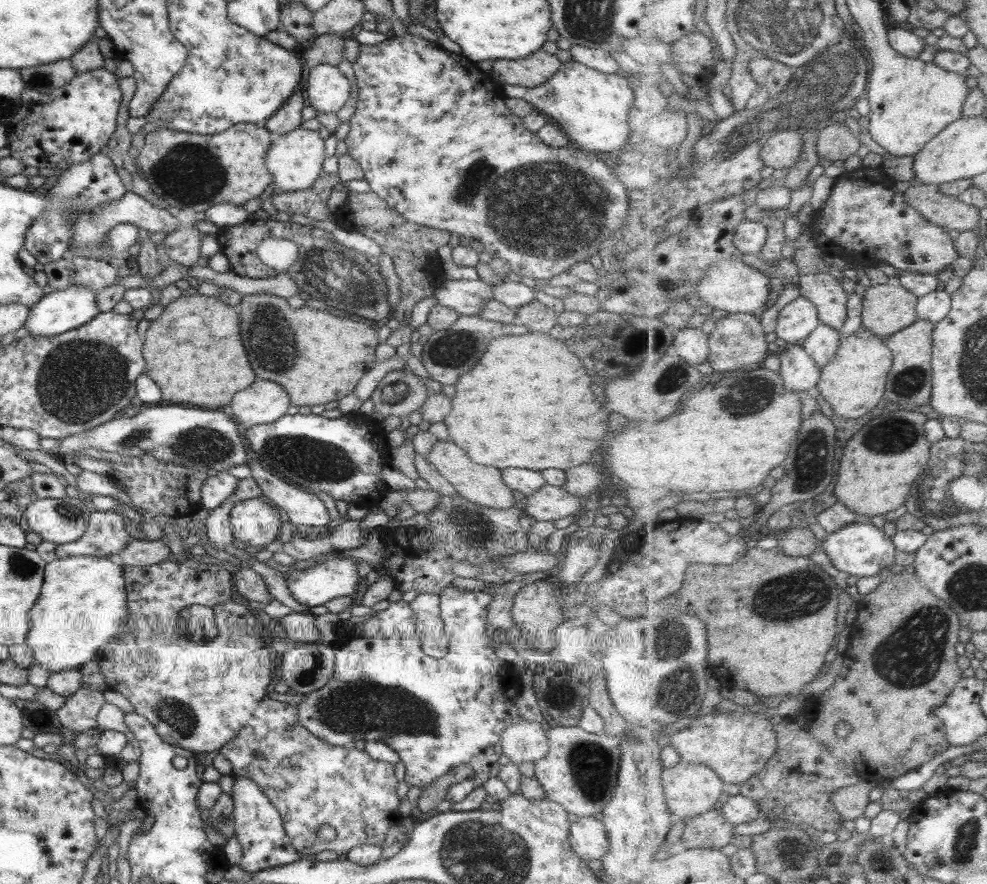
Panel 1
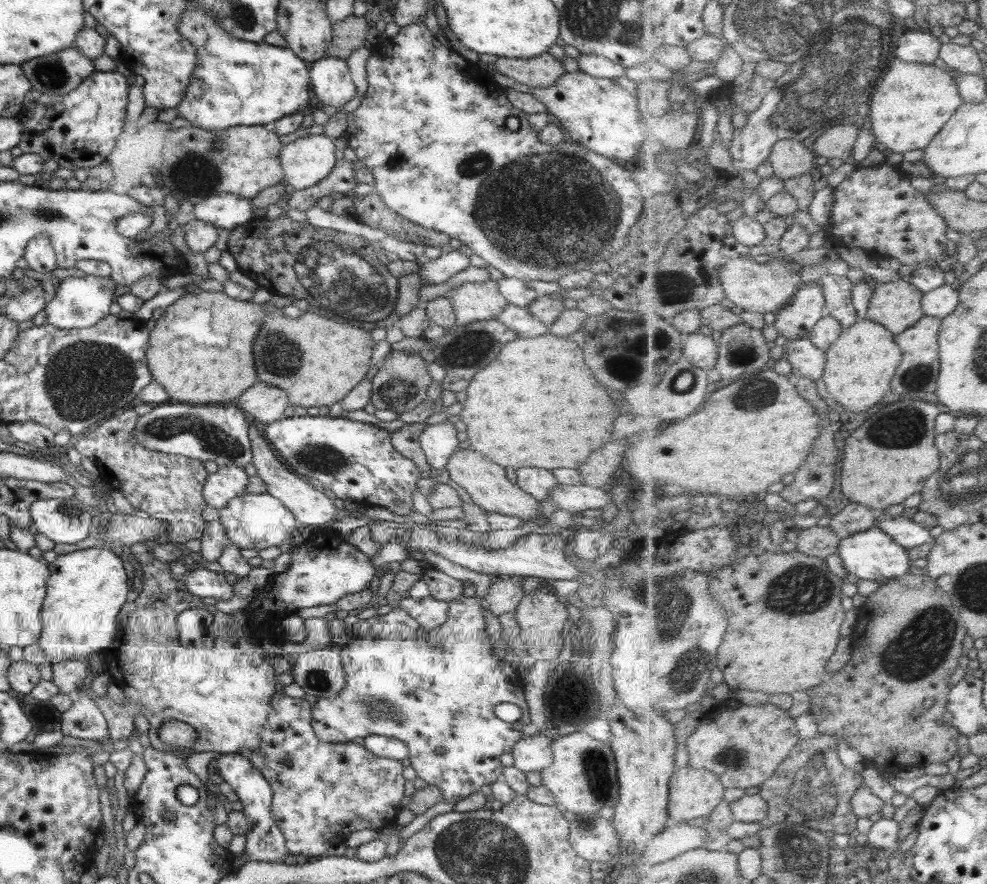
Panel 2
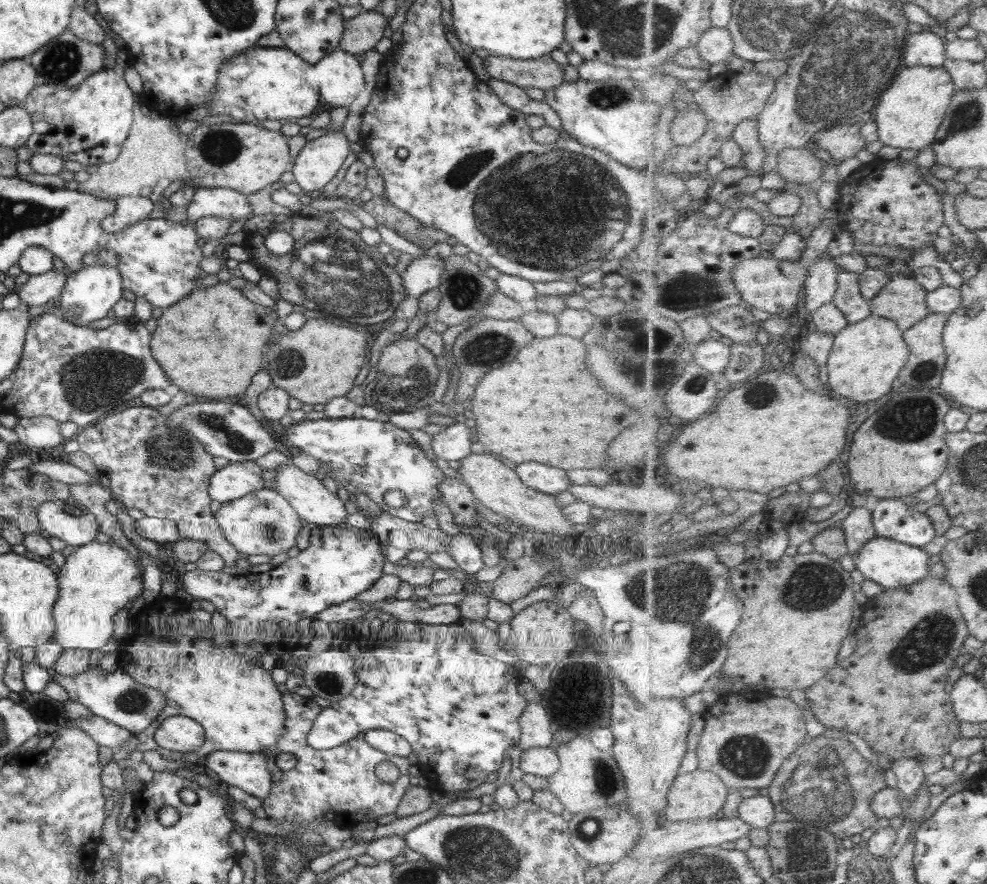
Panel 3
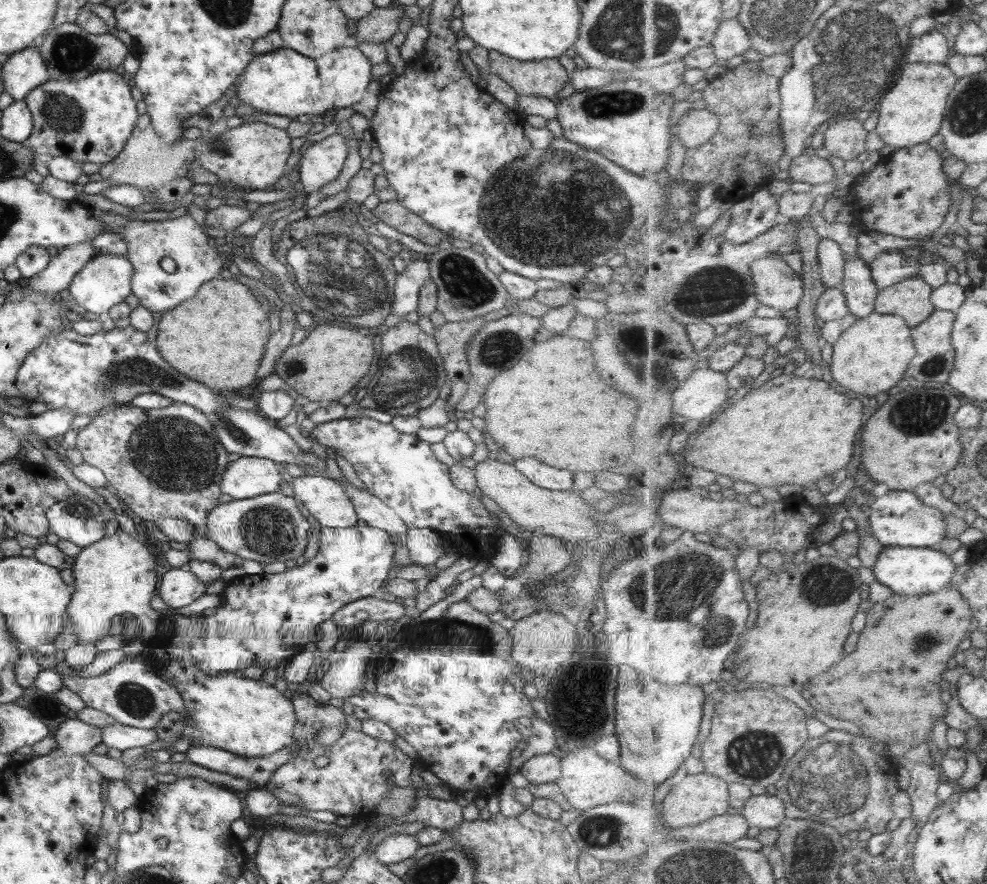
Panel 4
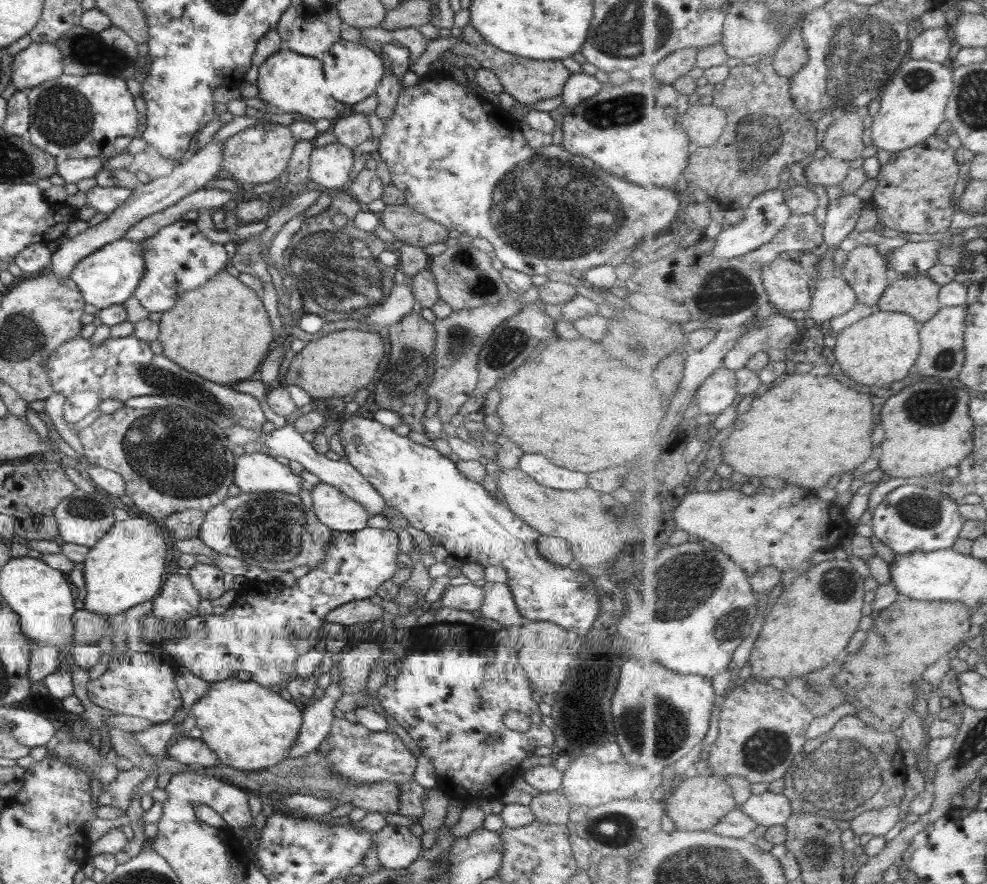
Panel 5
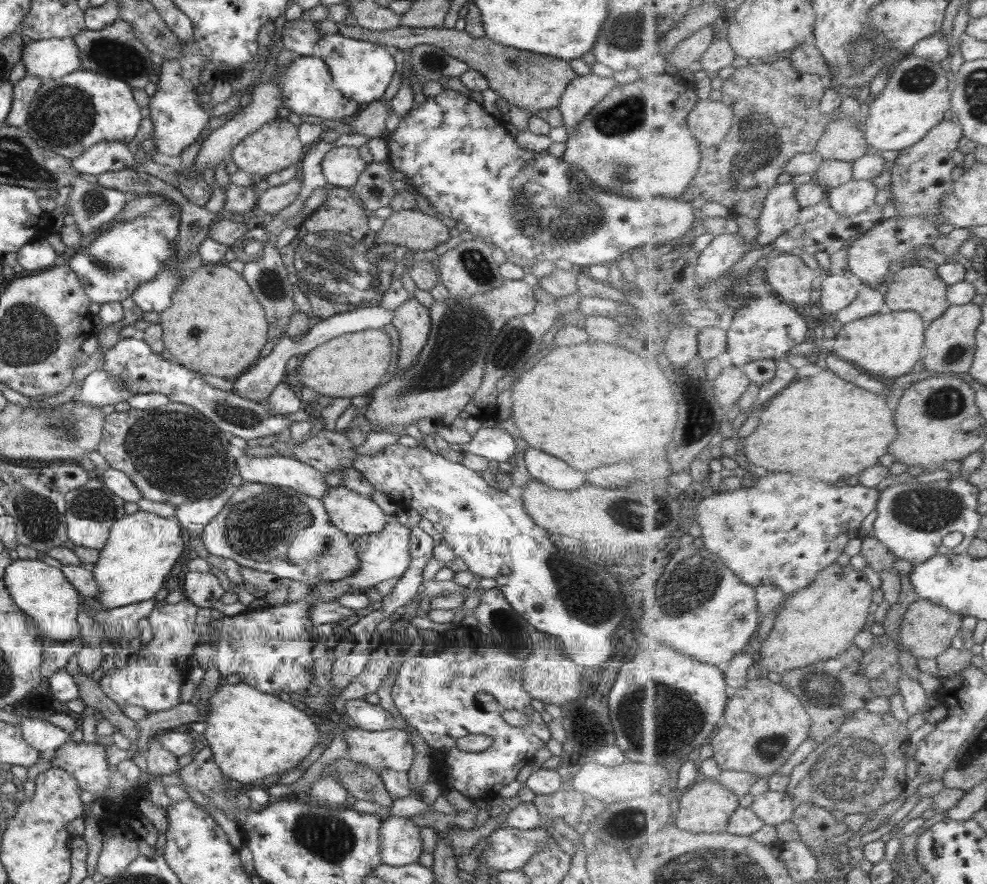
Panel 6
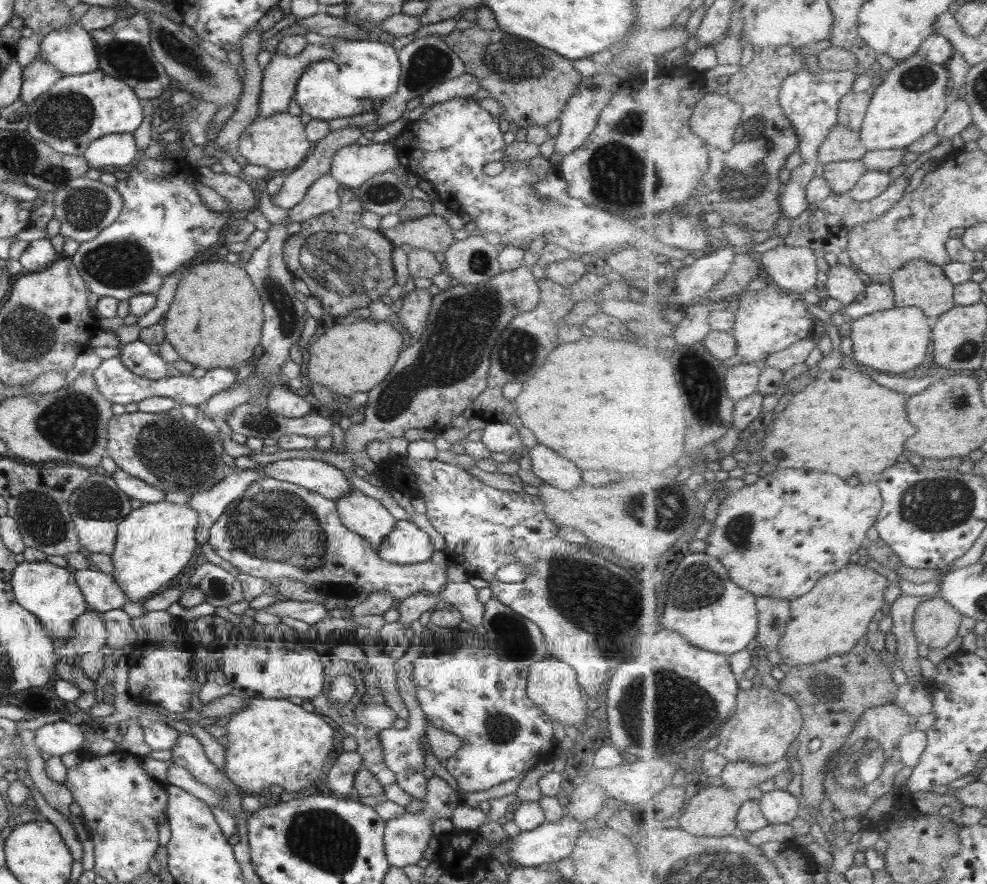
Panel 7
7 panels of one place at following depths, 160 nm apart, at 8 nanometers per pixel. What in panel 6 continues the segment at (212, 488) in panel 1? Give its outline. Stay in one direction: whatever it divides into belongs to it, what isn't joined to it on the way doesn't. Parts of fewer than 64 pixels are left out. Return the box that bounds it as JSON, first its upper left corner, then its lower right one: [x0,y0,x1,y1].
[236,456,329,499]

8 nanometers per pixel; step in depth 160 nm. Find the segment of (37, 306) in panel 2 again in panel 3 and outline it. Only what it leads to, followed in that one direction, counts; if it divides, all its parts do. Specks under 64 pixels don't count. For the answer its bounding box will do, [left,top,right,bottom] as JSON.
[17,267,69,308]

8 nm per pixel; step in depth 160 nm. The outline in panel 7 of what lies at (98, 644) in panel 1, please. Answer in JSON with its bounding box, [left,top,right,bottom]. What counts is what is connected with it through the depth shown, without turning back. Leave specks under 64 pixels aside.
[109,500,196,603]

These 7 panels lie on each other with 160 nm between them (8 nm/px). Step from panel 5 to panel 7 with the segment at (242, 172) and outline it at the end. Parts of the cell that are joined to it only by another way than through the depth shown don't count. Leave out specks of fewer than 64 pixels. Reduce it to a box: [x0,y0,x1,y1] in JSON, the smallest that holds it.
[237,111,313,174]

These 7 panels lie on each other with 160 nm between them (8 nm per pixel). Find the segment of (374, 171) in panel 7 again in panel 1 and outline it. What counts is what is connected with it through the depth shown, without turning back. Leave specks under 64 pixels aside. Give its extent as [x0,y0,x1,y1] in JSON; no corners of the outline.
[264,126,324,192]

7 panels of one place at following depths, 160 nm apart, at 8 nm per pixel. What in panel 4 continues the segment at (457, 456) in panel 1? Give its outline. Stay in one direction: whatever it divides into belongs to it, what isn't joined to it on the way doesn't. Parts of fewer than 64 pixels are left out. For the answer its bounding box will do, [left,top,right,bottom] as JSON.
[472,459,597,542]

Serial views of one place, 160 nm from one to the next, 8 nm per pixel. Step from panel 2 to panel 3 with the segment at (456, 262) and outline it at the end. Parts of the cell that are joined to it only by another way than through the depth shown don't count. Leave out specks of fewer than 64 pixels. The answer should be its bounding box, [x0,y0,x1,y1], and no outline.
[401,255,444,298]

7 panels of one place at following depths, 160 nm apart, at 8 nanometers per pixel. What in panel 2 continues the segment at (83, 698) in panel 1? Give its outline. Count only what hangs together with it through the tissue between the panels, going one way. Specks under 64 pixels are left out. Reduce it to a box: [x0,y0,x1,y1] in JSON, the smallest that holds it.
[59,672,108,740]

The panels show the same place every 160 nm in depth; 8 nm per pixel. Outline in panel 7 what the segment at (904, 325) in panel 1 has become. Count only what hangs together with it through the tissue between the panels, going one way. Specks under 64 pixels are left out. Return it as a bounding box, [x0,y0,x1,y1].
[891,259,956,317]

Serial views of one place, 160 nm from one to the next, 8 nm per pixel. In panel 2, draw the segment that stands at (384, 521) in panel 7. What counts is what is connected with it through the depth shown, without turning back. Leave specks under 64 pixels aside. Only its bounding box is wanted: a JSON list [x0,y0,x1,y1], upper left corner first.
[247,422,338,528]

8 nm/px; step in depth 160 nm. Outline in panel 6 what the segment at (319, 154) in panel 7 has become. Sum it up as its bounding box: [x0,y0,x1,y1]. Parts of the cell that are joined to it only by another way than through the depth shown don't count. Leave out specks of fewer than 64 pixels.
[254,174,301,216]

